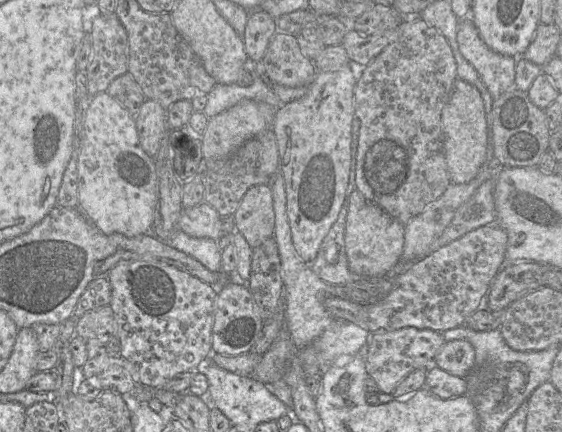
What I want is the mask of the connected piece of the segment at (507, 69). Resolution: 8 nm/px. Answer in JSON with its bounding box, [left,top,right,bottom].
[457,18,516,99]

